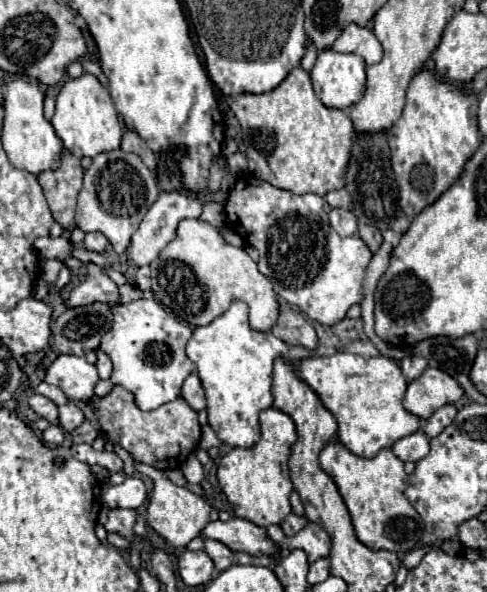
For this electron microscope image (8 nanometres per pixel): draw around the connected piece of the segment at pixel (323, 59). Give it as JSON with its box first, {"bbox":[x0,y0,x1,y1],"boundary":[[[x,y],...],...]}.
{"bbox":[311,49,365,109],"boundary":[[[325,49],[317,55],[311,79],[325,107],[347,109],[365,93],[365,61],[359,55]]]}

